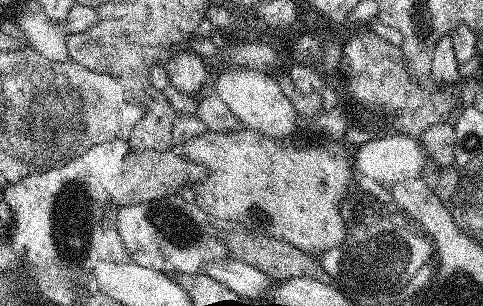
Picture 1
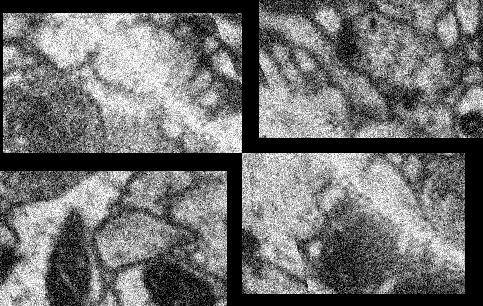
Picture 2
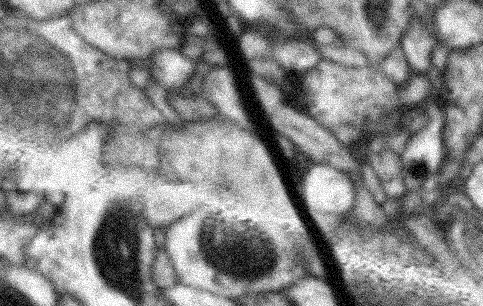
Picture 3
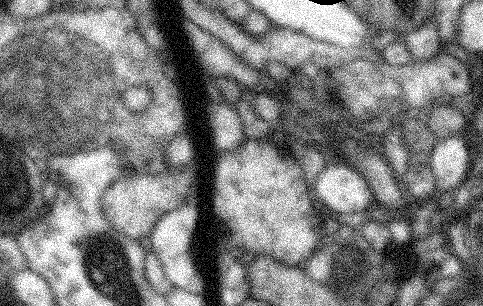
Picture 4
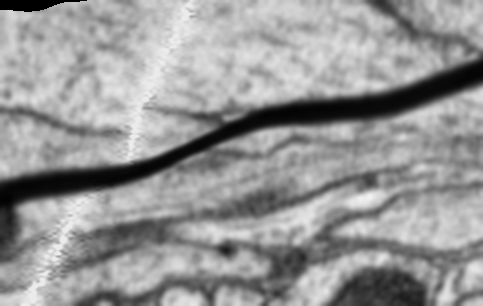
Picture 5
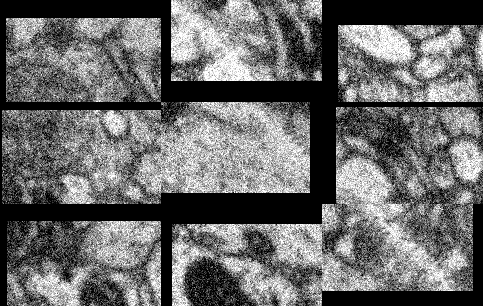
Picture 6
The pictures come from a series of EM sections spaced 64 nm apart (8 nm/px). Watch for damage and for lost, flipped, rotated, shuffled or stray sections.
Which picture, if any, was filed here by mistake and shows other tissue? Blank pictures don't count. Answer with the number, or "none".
5

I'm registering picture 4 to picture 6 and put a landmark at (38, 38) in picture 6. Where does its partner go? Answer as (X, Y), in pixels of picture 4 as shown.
(56, 4)

